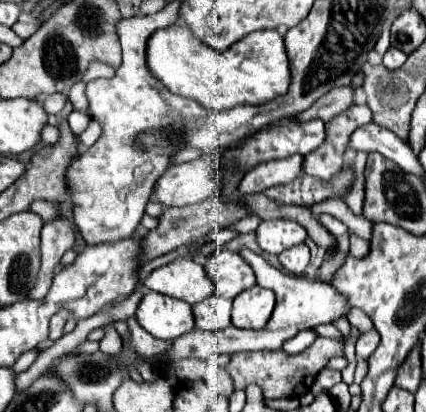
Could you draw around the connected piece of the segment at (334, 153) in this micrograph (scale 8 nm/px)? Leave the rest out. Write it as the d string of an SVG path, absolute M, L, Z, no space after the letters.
M351 105L347 111L327 121L323 145L303 159L305 173L329 181L343 165L343 153L351 133L367 123L371 123L371 109L367 105Z

